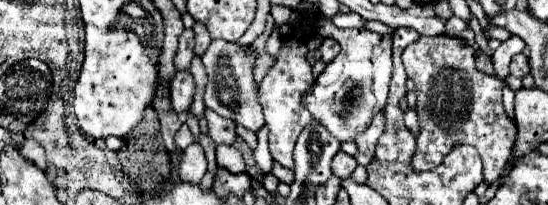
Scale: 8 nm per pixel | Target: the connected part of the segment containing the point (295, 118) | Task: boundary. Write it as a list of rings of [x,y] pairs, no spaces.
[[[302,16],[298,22],[292,24],[292,34],[290,38],[286,38],[286,44],[280,48],[280,52],[274,56],[274,64],[270,66],[270,70],[266,72],[264,80],[260,82],[258,88],[258,102],[264,108],[264,116],[266,116],[266,128],[268,128],[268,142],[270,142],[270,154],[272,158],[282,164],[284,168],[294,170],[294,144],[298,134],[304,130],[306,124],[310,124],[312,116],[306,110],[302,96],[304,92],[314,84],[314,74],[312,74],[312,66],[306,60],[306,44],[302,44],[306,38],[310,38],[314,34],[312,22],[306,22],[308,18]]]

